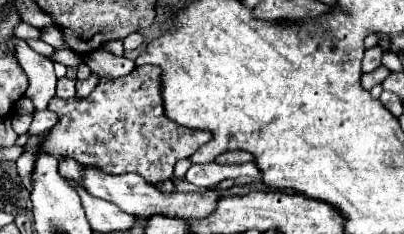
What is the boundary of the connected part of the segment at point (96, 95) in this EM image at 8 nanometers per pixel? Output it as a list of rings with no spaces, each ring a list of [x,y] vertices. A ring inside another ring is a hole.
[[[143,65],[135,67],[129,75],[117,79],[101,79],[99,85],[91,91],[89,97],[79,99],[53,99],[49,109],[59,115],[59,123],[49,131],[47,141],[43,141],[43,149],[55,157],[73,157],[81,165],[95,165],[105,173],[137,173],[147,183],[155,185],[173,177],[173,167],[179,159],[191,157],[201,145],[211,141],[211,131],[203,129],[187,129],[167,119],[163,109],[163,83],[161,83],[161,67]]]

